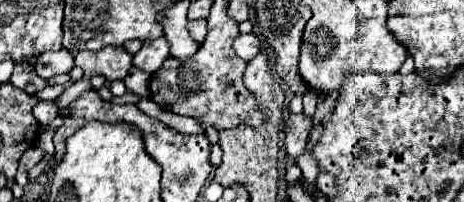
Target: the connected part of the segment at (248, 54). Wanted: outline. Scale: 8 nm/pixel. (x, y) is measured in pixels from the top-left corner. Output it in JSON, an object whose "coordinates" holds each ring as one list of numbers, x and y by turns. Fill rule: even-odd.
{"coordinates":[[243,33,243,35,239,35,239,37,235,39,233,49,235,49,235,53,237,53,241,59,249,61,249,59,253,59,253,55,257,55,257,51,259,51,259,39,257,39,255,33]]}

